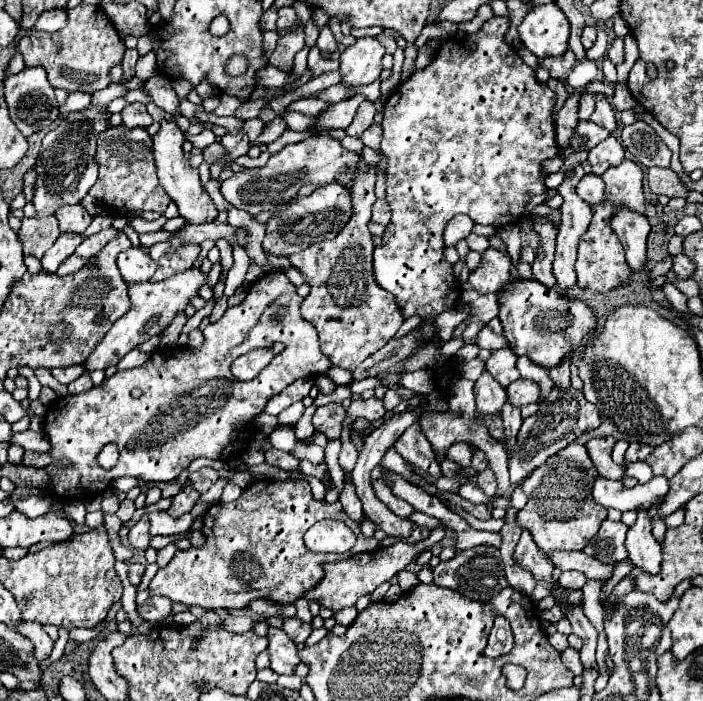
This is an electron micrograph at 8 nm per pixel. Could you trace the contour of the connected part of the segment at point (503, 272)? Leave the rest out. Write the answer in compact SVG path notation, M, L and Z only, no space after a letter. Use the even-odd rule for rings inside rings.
M489 247L481 257L479 267L469 275L469 283L477 293L497 293L499 287L507 285L511 279L511 265L507 251Z

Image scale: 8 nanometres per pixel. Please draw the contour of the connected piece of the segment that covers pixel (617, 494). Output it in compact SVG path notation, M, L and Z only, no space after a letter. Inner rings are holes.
M597 477L593 487L593 499L603 507L613 507L617 511L639 511L651 509L665 501L669 493L669 481L665 477L653 477L645 485L635 485L633 489L625 489L621 481L607 481Z

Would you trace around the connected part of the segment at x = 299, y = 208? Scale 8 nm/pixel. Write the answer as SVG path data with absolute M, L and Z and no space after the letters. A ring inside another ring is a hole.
M329 183L323 187L317 187L309 197L297 197L291 203L281 205L265 223L265 239L263 239L263 251L271 255L283 255L291 257L293 253L325 241L335 239L335 235L343 229L343 225L351 217L351 193L339 183Z

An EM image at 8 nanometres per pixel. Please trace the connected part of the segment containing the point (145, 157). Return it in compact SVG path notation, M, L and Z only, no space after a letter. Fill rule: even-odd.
M125 125L109 127L105 133L99 135L97 161L99 179L91 187L89 195L95 197L105 209L115 211L119 215L125 215L133 209L155 211L161 215L171 203L171 199L167 197L167 193L163 193L163 187L159 185L151 137L145 129L127 129Z

